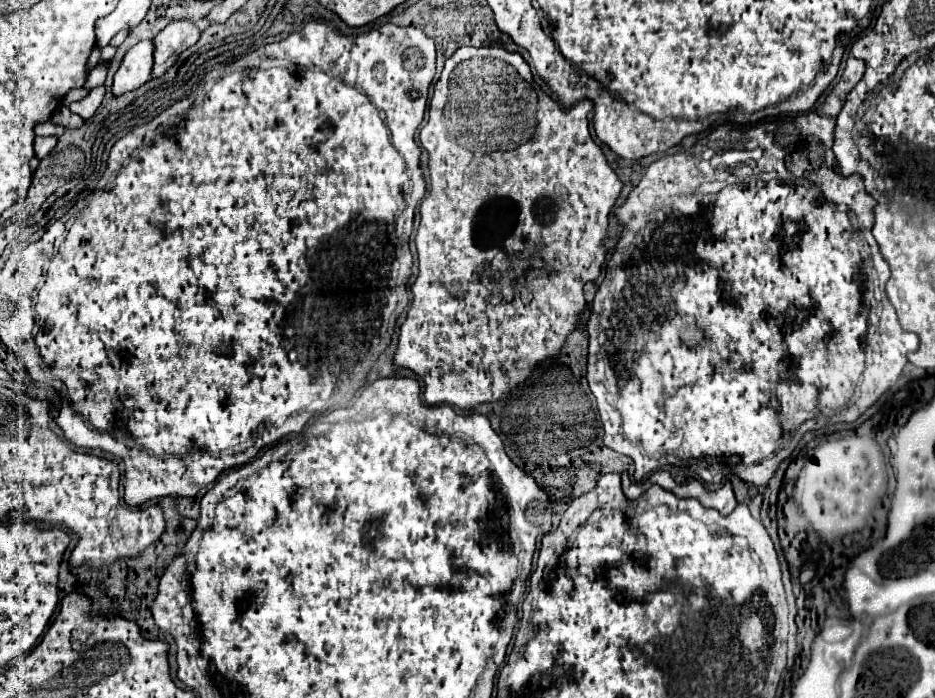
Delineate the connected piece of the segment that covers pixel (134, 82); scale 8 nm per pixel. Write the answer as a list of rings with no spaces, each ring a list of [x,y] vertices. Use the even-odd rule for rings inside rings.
[[[143,39],[133,45],[115,73],[113,79],[113,95],[123,95],[127,91],[139,89],[145,81],[149,81],[153,69],[153,39]]]

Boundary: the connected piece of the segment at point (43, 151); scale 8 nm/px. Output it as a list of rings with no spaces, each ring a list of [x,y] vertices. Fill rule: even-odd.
[[[35,137],[35,153],[37,153],[37,159],[43,159],[47,157],[57,145],[57,137]]]

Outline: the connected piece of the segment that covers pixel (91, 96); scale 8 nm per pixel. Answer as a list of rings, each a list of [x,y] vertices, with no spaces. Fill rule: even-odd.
[[[99,85],[99,87],[93,87],[93,89],[89,89],[89,93],[87,93],[87,97],[83,97],[81,101],[75,101],[75,103],[71,103],[71,111],[73,113],[77,113],[77,115],[81,115],[83,119],[89,119],[95,111],[97,111],[97,107],[101,105],[101,99],[103,99],[103,95],[105,95],[105,87],[103,85]]]

